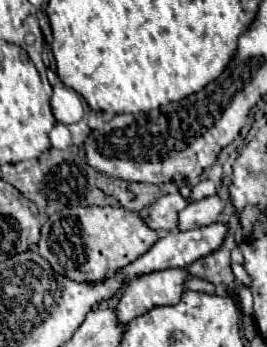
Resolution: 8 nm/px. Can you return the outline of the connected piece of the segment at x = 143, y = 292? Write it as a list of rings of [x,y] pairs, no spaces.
[[[163,269],[129,281],[123,289],[119,305],[115,307],[119,321],[129,323],[153,307],[177,305],[181,301],[181,295],[187,291],[187,275],[187,269]]]

